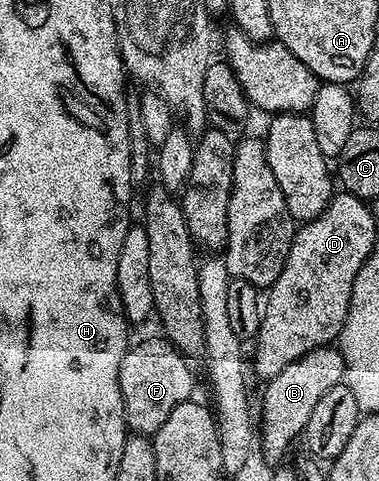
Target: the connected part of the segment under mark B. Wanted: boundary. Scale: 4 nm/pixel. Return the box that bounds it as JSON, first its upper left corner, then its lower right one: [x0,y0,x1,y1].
[257,345,346,465]

